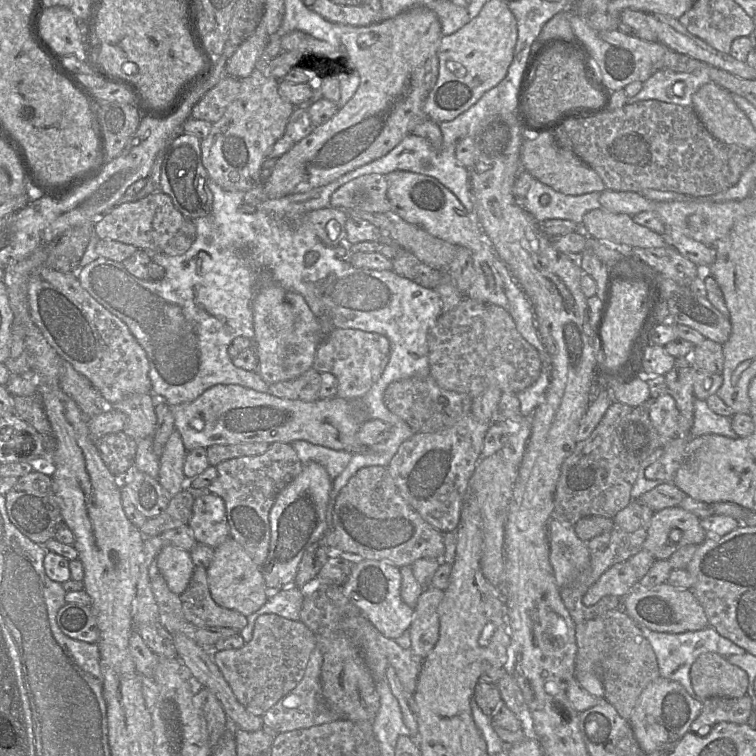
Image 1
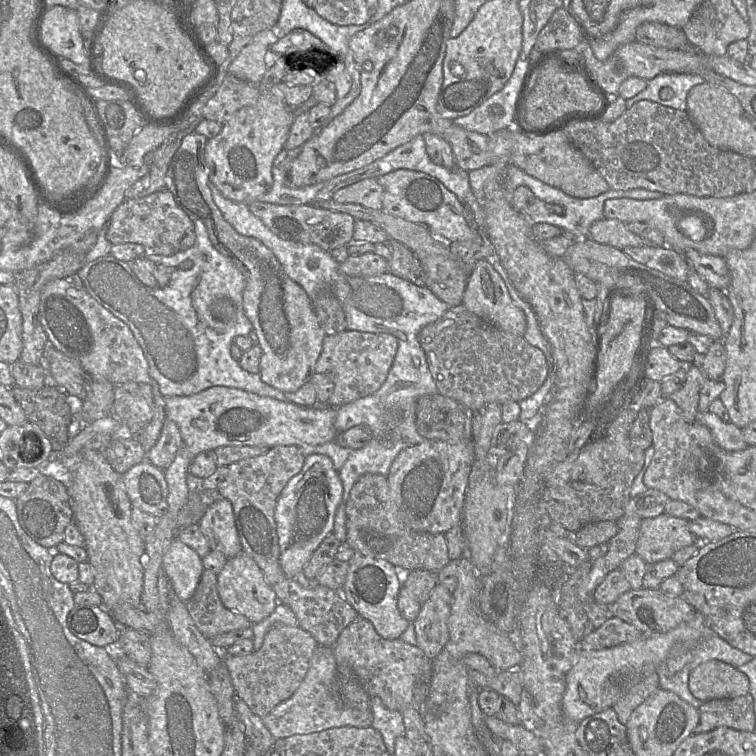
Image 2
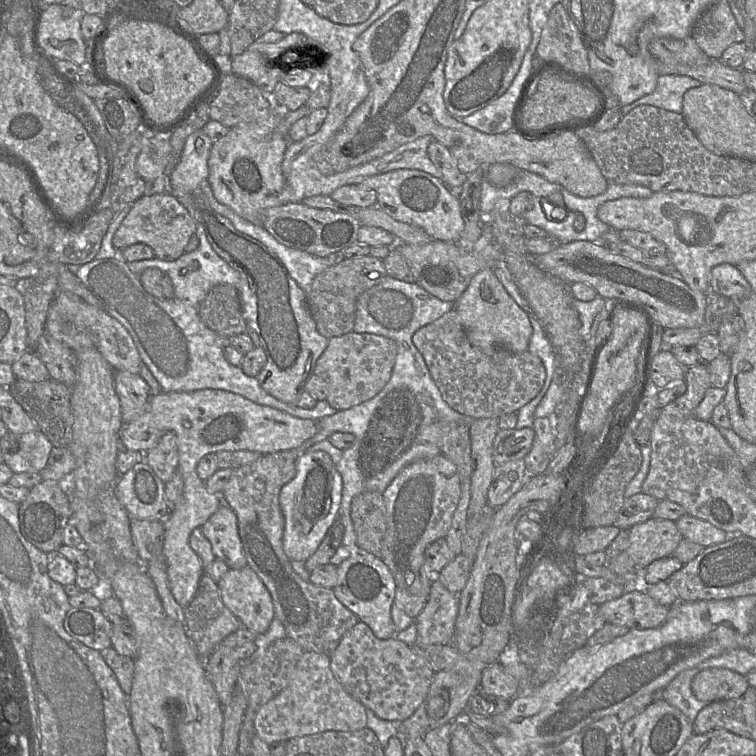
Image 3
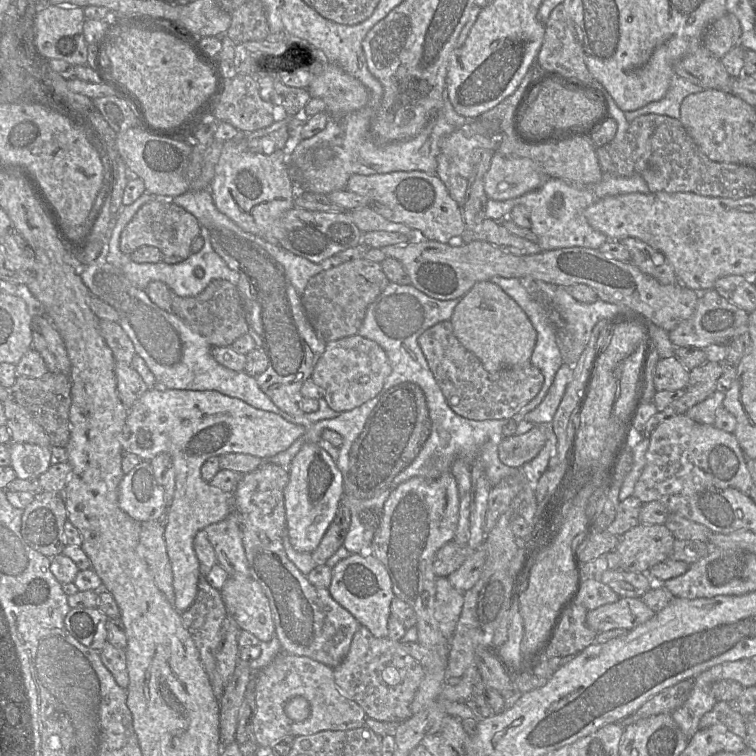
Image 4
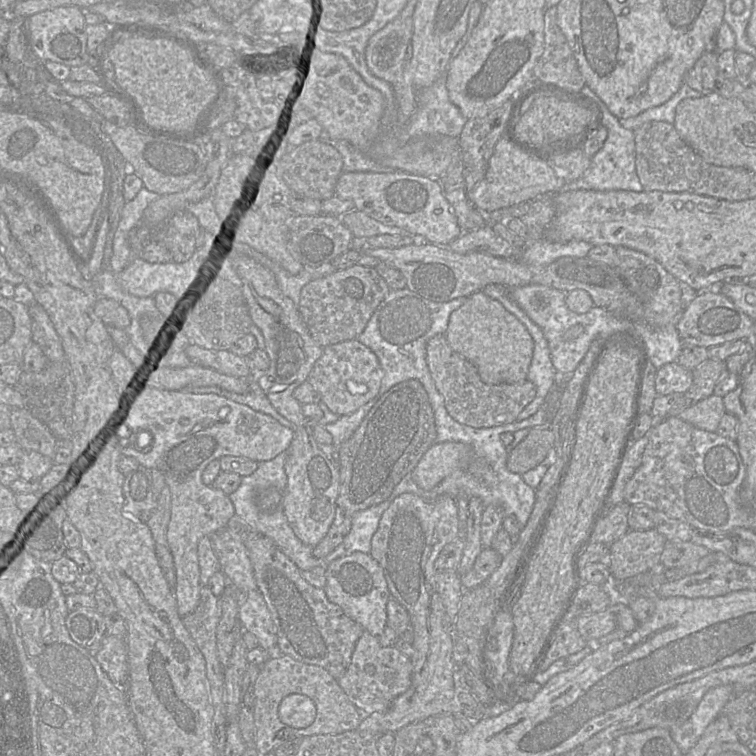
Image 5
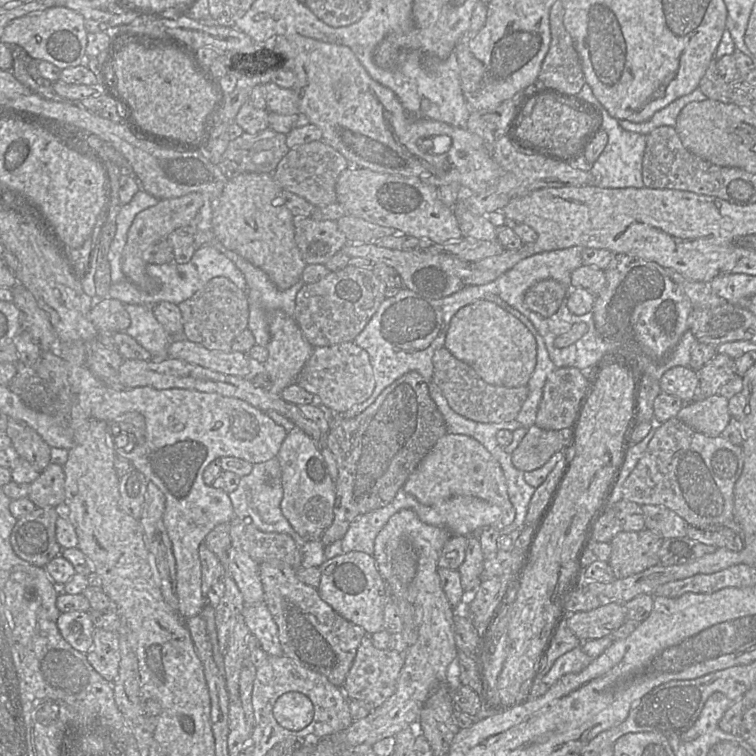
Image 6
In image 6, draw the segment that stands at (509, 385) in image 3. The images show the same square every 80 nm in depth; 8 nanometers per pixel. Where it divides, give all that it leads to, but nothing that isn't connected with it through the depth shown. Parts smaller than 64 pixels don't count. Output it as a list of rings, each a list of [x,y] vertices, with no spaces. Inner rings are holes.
[[[445,346],[435,351],[433,381],[447,399],[448,405],[459,415],[480,423],[509,422],[517,415],[527,399],[528,386],[504,387],[486,383],[475,370],[457,359]]]

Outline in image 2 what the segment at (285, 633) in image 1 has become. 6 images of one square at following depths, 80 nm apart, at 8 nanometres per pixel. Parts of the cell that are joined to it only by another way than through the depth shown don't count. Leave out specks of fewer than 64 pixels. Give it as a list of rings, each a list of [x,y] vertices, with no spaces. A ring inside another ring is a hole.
[[[276,623],[265,635],[259,650],[239,656],[222,654],[222,660],[230,673],[234,695],[238,696],[252,713],[260,718],[264,717],[298,688],[317,645],[312,635],[300,626]]]

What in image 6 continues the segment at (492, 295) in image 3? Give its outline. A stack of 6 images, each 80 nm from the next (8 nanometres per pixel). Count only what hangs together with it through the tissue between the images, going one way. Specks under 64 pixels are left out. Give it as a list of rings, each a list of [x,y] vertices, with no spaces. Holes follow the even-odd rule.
[[[486,299],[476,300],[455,313],[445,347],[457,359],[471,366],[482,380],[496,386],[527,385],[537,359],[536,341],[529,329],[511,313]]]

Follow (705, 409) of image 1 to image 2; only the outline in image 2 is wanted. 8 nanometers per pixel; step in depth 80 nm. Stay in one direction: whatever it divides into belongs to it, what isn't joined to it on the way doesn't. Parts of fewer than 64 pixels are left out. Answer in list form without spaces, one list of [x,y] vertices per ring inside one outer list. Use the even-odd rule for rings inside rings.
[[[710,411],[698,412],[697,422],[710,430],[723,451],[740,451],[748,447],[740,428],[731,422],[724,422]]]

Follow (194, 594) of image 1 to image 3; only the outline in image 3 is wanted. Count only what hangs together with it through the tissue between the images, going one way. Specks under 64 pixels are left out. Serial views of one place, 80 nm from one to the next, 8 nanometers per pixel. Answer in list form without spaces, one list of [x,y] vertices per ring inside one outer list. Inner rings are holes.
[[[203,573],[195,597],[185,608],[184,626],[197,654],[205,660],[228,635],[241,628],[242,624],[223,604],[218,583],[207,573]]]

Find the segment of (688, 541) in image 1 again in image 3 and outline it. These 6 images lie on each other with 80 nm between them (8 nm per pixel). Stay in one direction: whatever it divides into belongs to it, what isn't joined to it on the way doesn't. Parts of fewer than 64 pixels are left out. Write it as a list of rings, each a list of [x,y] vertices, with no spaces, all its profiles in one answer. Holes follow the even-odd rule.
[[[650,518],[638,523],[629,529],[629,547],[626,550],[638,568],[645,569],[653,561],[672,555],[683,537],[675,521],[667,519]]]

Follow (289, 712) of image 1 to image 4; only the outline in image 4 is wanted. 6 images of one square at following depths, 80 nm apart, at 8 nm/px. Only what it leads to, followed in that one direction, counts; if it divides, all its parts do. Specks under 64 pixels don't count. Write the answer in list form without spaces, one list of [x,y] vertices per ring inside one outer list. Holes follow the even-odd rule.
[[[280,653],[271,664],[264,668],[260,673],[255,673],[256,675],[256,688],[255,688],[255,702],[256,702],[256,712],[254,716],[254,736],[258,746],[272,747],[275,743],[279,742],[285,737],[298,737],[298,736],[308,736],[313,735],[321,731],[348,731],[352,729],[358,729],[365,726],[366,714],[364,710],[352,699],[344,695],[340,689],[337,687],[334,681],[333,669],[325,664],[315,661],[306,656],[297,656],[288,653]],[[301,696],[305,698],[310,704],[310,716],[303,722],[294,722],[287,717],[284,711],[284,706],[291,698]]]

